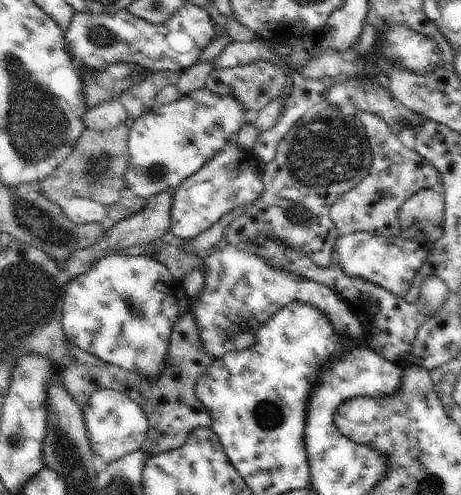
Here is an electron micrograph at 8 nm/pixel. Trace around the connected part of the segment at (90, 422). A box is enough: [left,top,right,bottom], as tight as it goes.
[82,389,150,465]

